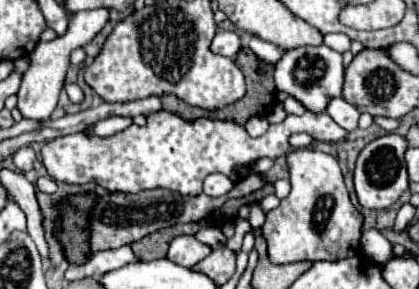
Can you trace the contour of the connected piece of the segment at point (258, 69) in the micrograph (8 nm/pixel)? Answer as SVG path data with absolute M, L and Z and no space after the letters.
M244 47L238 53L236 65L244 71L246 77L246 95L236 103L220 107L218 111L202 111L212 119L234 119L236 123L248 121L252 115L270 113L276 103L276 85L274 85L274 71L264 71L264 63L252 53L252 49Z

